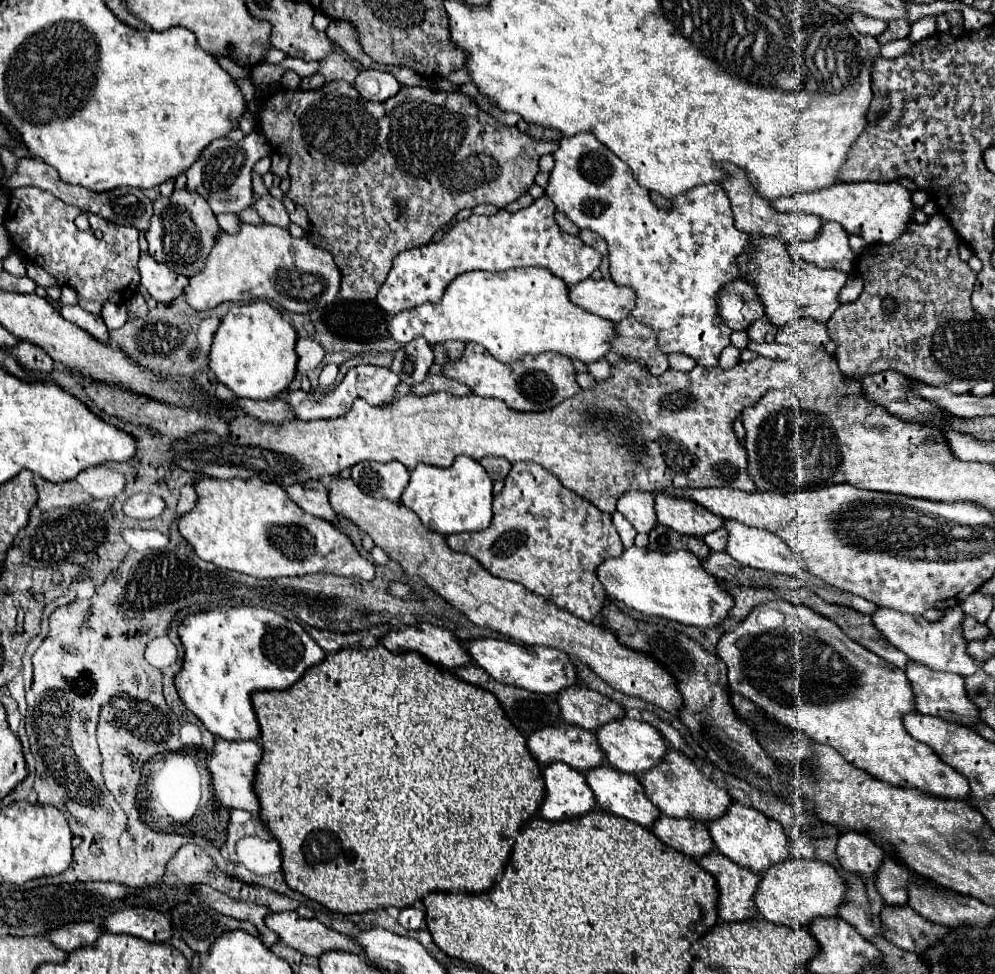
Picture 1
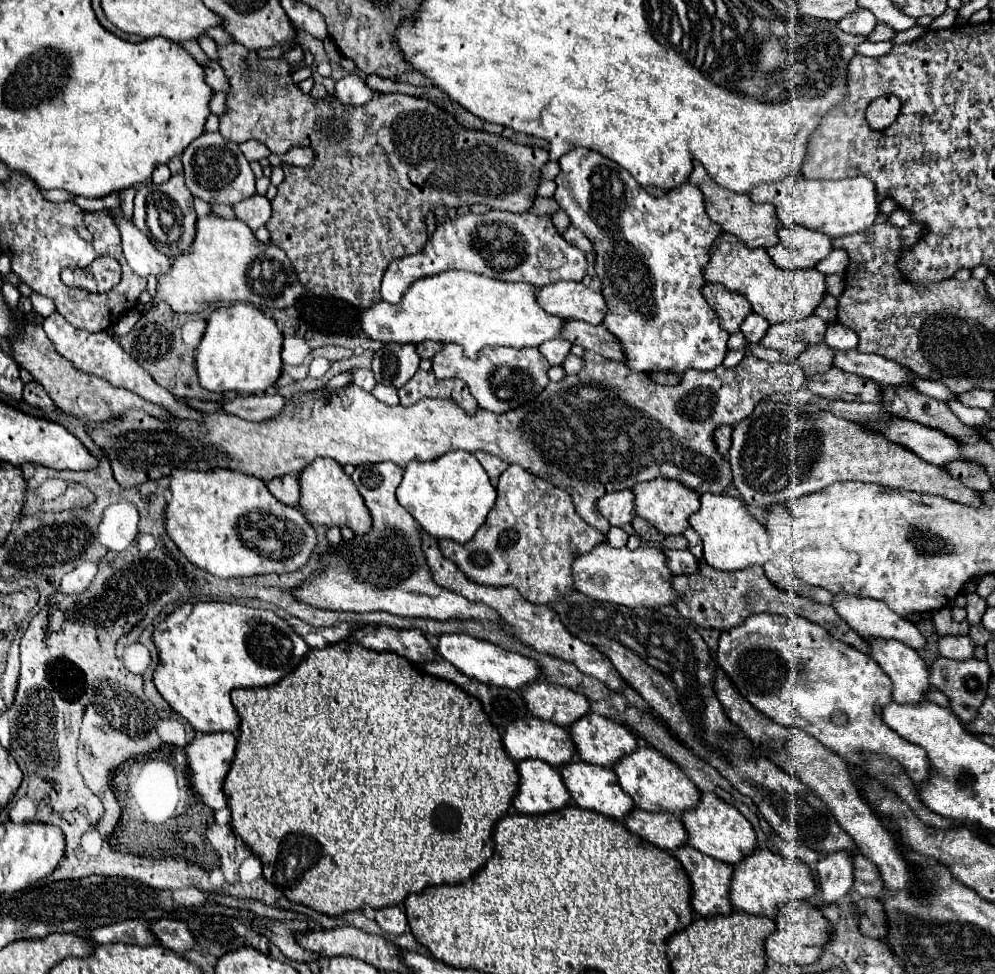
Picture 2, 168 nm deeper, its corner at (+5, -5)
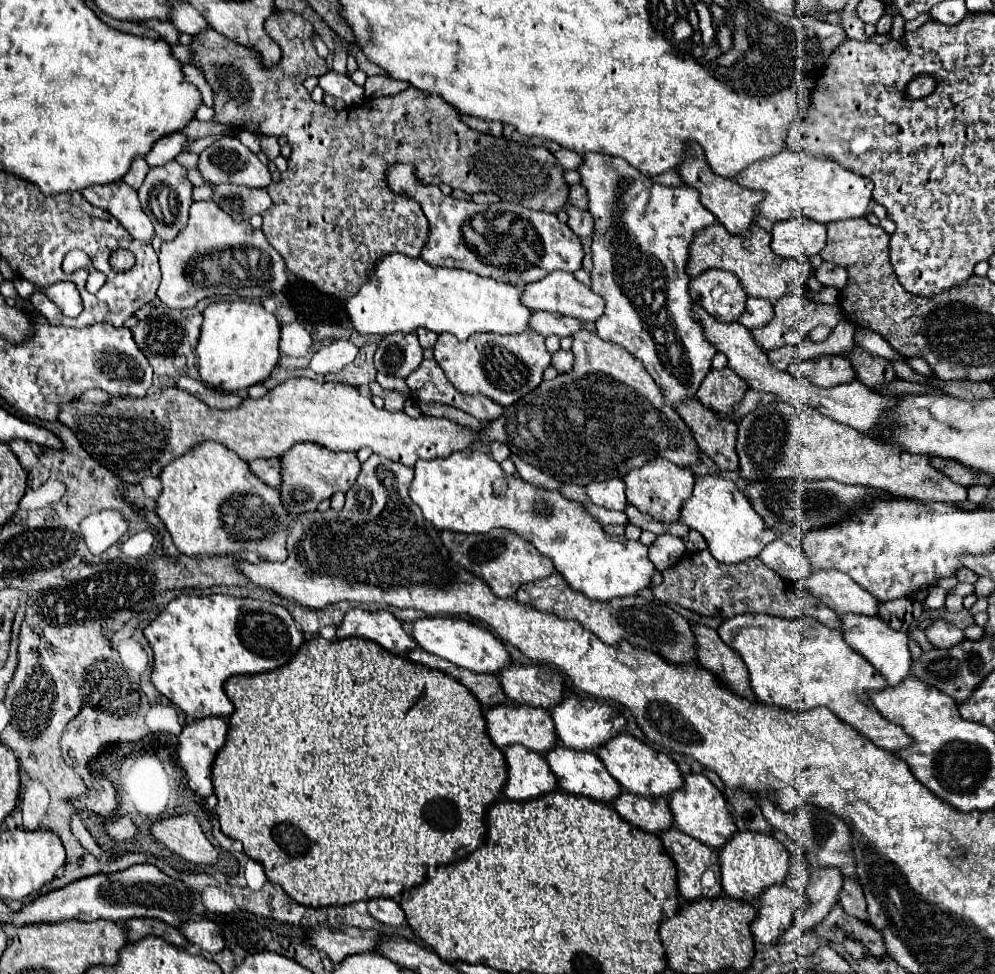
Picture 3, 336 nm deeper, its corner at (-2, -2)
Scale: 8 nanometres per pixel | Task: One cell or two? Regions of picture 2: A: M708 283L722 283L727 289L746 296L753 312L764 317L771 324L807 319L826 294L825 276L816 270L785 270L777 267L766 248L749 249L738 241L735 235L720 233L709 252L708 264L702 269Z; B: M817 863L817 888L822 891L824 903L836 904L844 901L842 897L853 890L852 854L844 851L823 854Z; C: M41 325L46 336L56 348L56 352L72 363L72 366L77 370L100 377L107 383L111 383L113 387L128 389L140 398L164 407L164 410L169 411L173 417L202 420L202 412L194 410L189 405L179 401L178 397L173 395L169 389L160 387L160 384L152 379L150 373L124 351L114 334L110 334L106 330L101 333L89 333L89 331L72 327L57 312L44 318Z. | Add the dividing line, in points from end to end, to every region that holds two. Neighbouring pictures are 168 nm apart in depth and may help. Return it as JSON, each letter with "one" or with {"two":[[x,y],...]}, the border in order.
{"A":"one","B":"one","C":"one"}

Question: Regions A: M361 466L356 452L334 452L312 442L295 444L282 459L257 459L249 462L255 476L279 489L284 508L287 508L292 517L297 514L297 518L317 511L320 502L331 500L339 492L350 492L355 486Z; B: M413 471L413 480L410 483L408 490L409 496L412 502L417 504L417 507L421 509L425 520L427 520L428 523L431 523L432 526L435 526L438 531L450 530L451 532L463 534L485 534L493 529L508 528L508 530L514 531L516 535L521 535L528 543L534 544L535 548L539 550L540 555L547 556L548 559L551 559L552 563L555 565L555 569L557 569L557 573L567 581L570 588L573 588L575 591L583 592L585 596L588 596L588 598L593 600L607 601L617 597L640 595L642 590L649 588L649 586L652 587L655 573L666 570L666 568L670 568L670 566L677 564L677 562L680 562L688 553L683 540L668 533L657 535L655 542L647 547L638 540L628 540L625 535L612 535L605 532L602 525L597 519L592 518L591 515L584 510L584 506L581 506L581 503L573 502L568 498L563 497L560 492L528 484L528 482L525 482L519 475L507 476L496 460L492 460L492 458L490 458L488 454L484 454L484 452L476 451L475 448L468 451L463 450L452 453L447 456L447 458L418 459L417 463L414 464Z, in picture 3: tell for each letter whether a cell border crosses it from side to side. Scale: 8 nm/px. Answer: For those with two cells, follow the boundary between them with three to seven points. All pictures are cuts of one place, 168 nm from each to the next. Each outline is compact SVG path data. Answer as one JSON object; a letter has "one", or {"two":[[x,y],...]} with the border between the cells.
{"A":{"two":[[281,459],[282,482],[279,485],[279,489]]},"B":{"two":[[648,547],[648,559],[657,571]]}}

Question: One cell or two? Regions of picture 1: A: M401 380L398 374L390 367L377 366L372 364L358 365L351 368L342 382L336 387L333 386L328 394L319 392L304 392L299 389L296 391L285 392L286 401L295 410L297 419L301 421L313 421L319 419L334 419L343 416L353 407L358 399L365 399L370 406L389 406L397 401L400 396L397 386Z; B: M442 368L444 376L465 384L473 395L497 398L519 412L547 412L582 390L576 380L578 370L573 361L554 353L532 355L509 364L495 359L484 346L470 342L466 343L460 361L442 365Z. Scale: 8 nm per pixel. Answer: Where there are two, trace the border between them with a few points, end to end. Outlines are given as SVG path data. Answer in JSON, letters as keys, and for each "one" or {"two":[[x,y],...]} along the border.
{"A":"one","B":"one"}

